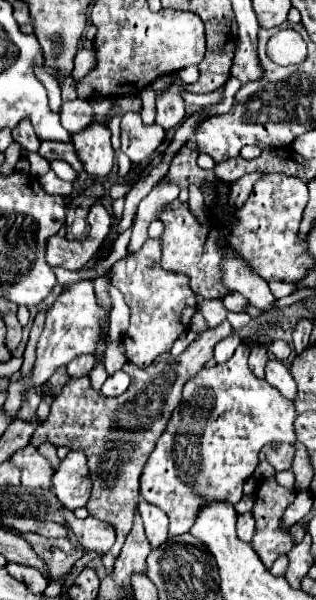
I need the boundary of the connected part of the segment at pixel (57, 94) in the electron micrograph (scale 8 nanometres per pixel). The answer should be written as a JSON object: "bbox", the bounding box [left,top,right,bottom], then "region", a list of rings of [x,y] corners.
{"bbox":[35,68,62,113],"region":[[[37,68],[37,70],[35,70],[35,74],[37,74],[37,78],[41,80],[41,83],[47,90],[49,107],[51,111],[54,113],[59,113],[62,98],[61,89],[58,82],[45,68]]]}

